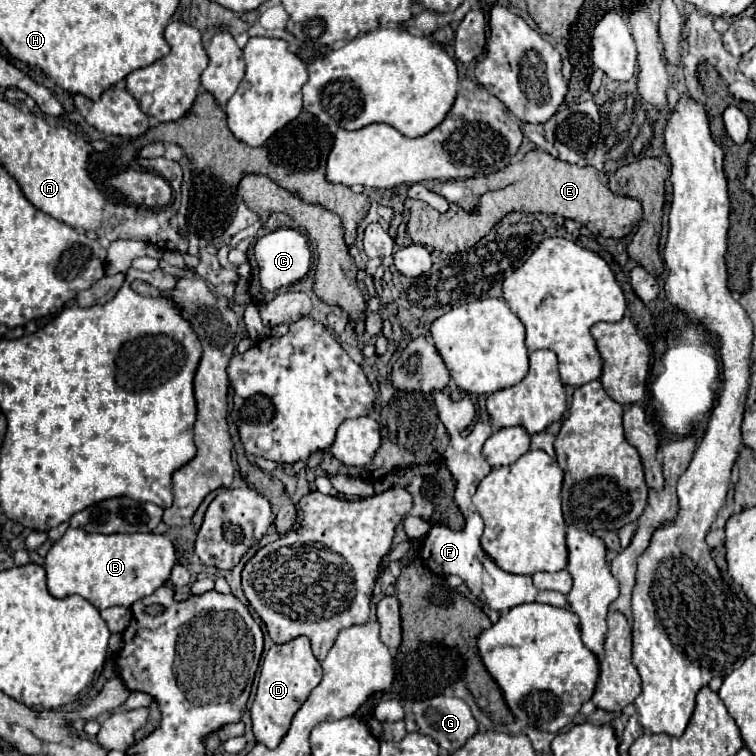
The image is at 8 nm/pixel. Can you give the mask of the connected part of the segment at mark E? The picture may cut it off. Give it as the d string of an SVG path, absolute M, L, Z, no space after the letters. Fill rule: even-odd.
M538 149L526 153L524 167L532 167L532 179L520 179L502 189L486 191L472 211L464 211L456 203L450 203L450 209L446 213L438 213L424 201L406 199L406 209L410 213L406 225L408 239L418 245L434 247L442 253L460 253L474 247L510 211L560 215L586 225L594 235L616 239L632 233L642 219L642 205L632 197L614 195L608 185L600 183L598 171L594 167L564 163Z

